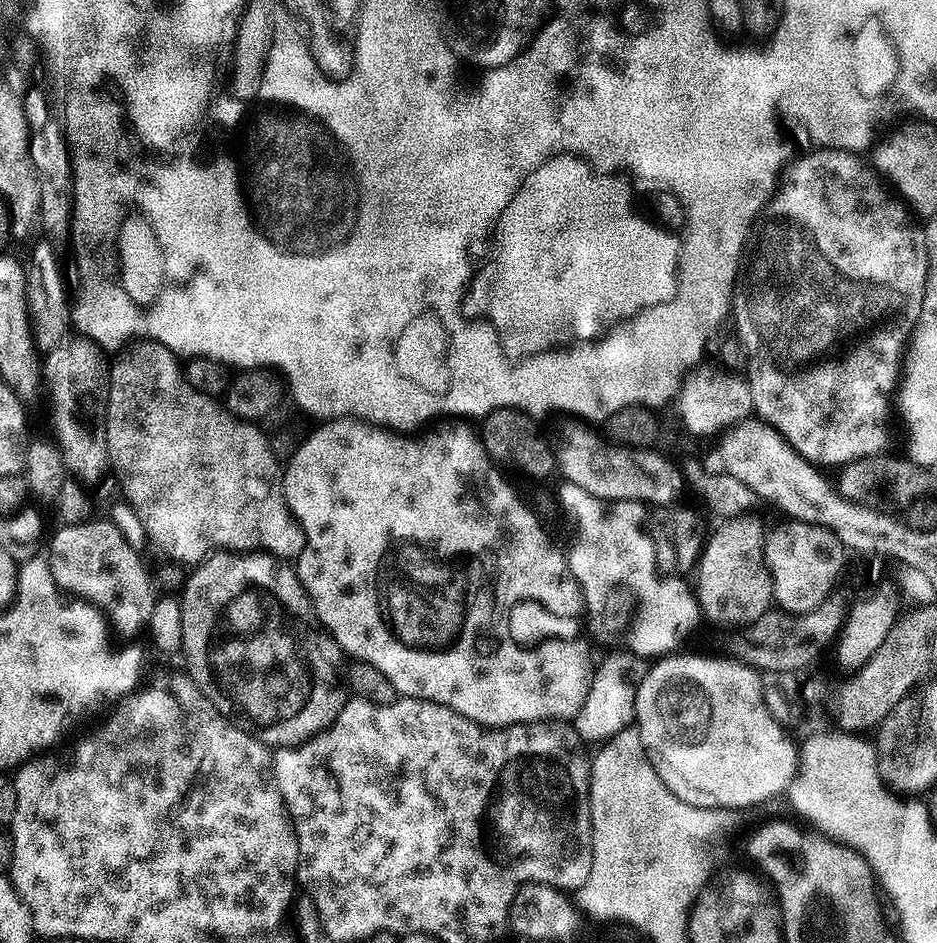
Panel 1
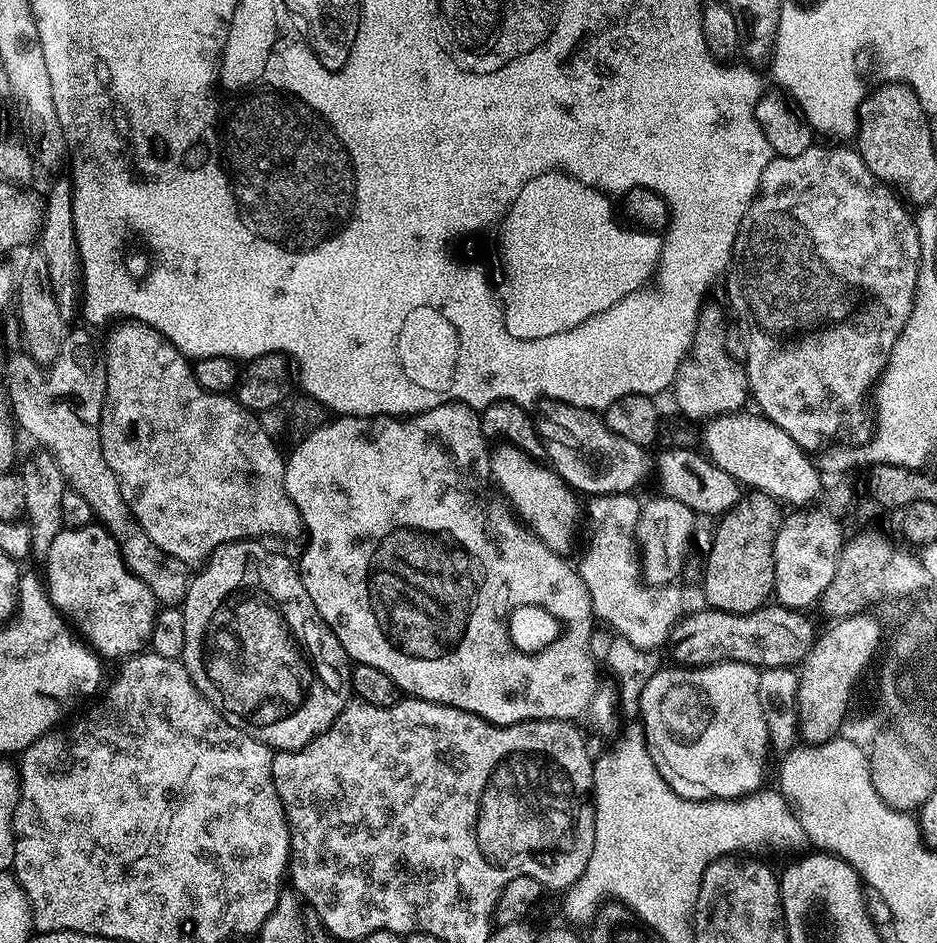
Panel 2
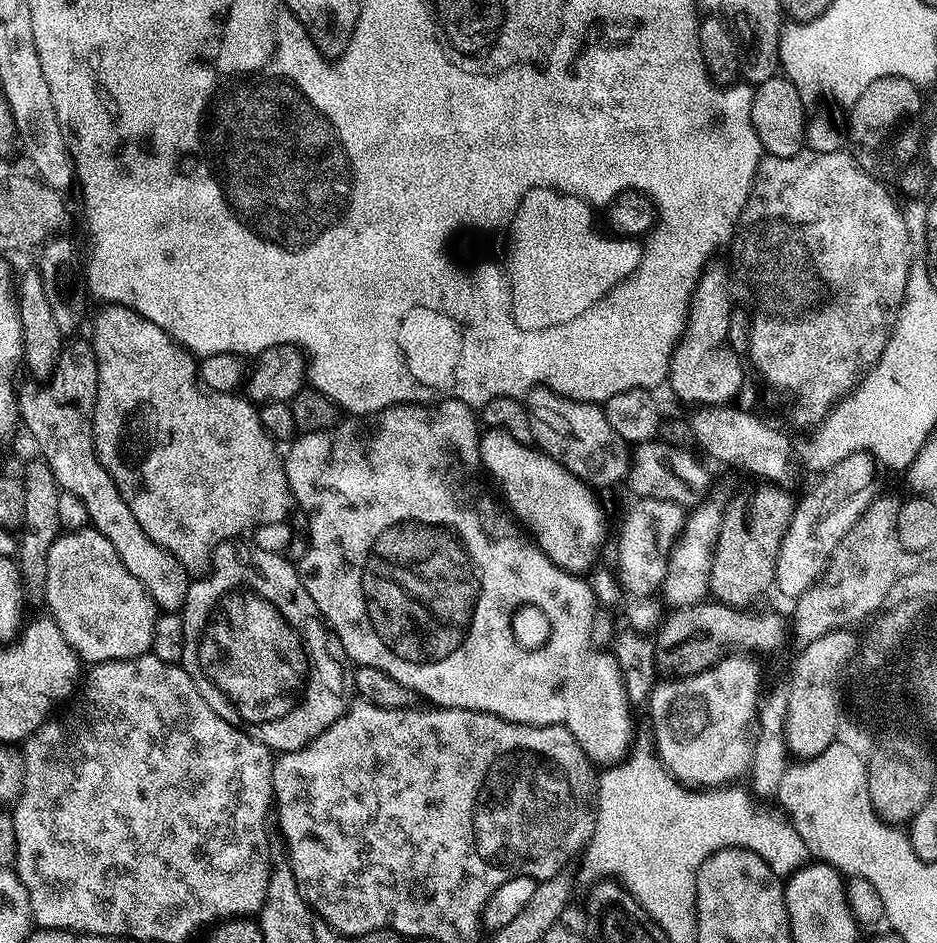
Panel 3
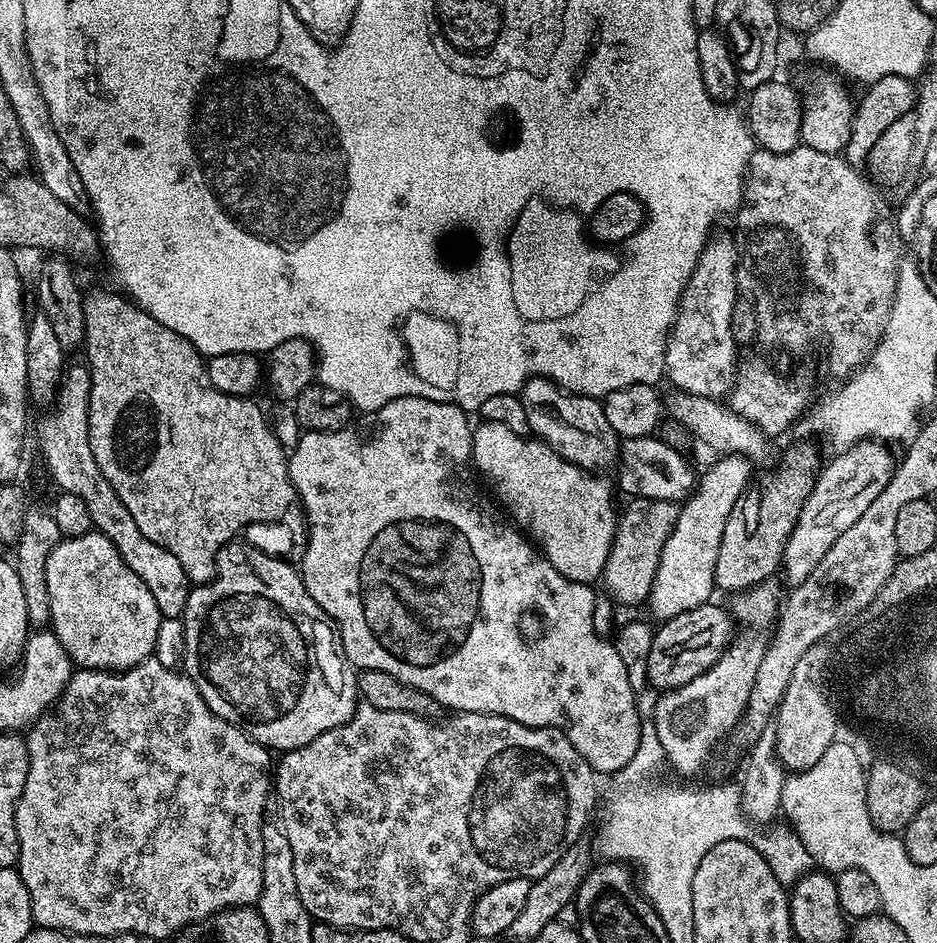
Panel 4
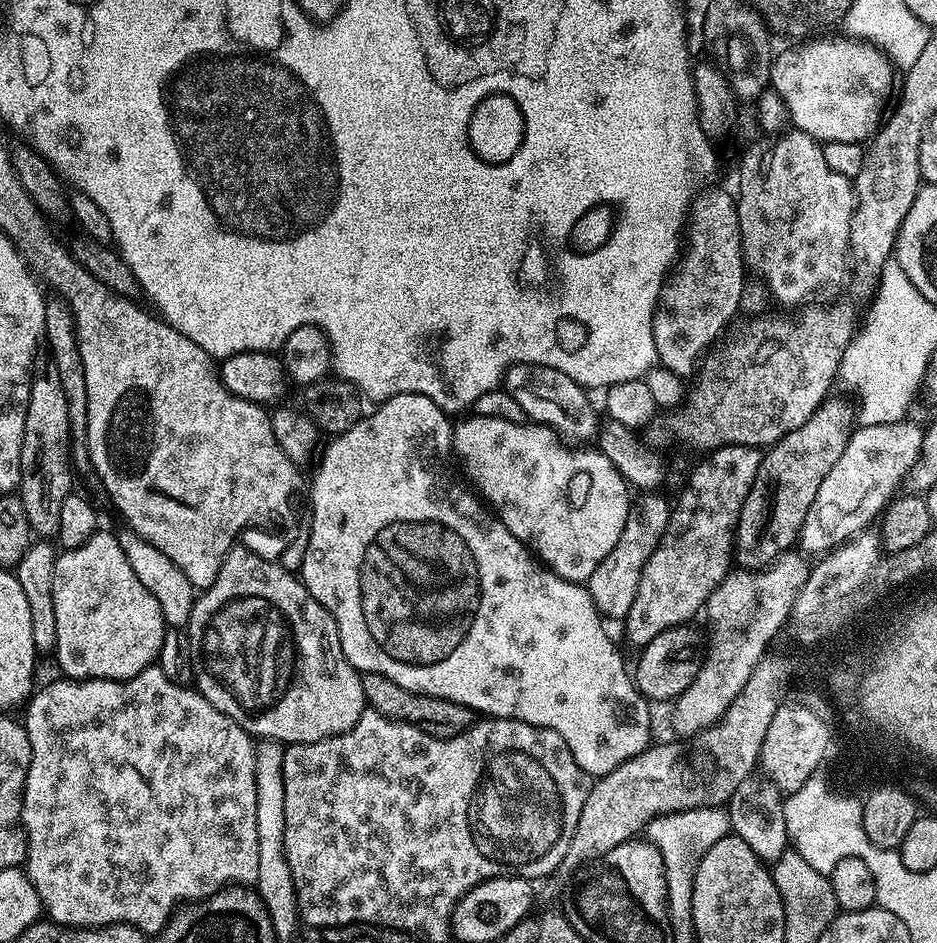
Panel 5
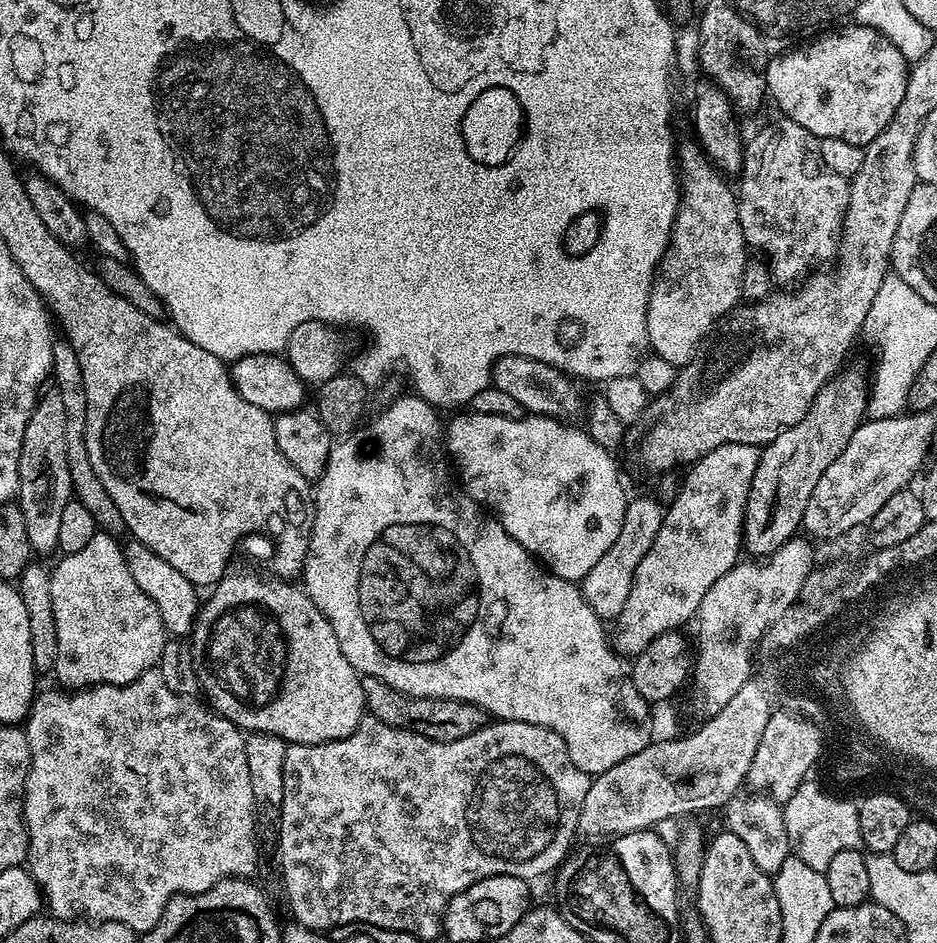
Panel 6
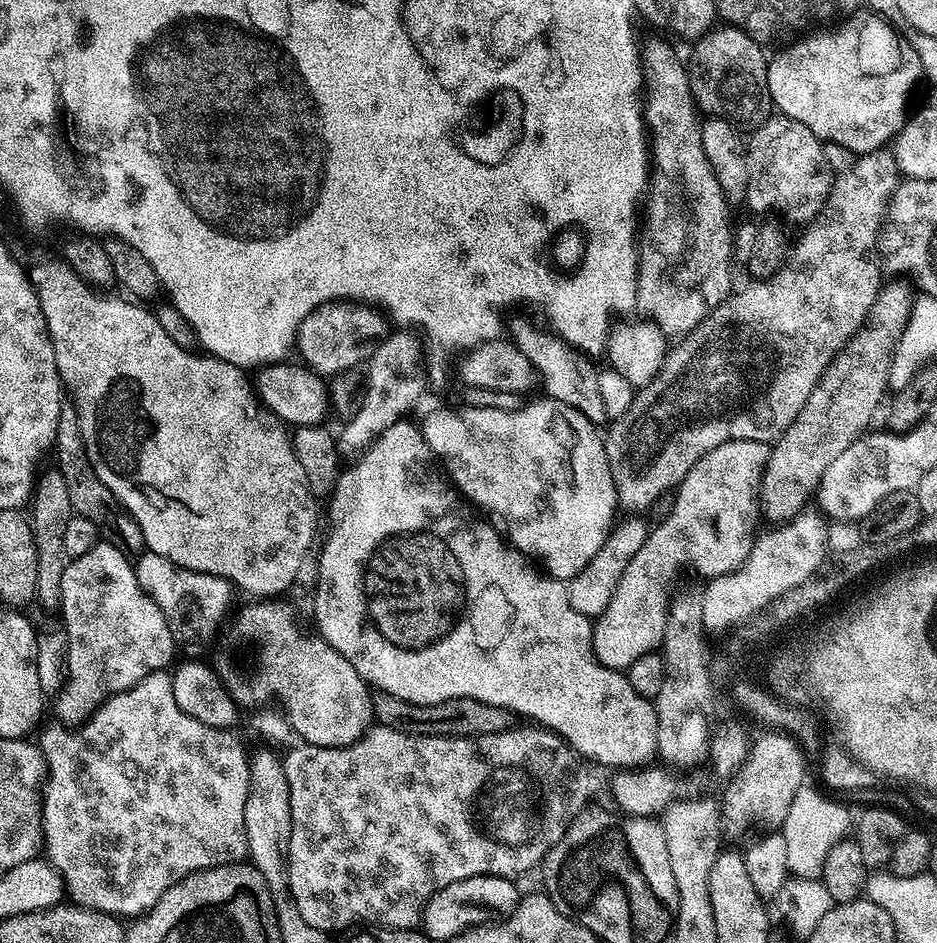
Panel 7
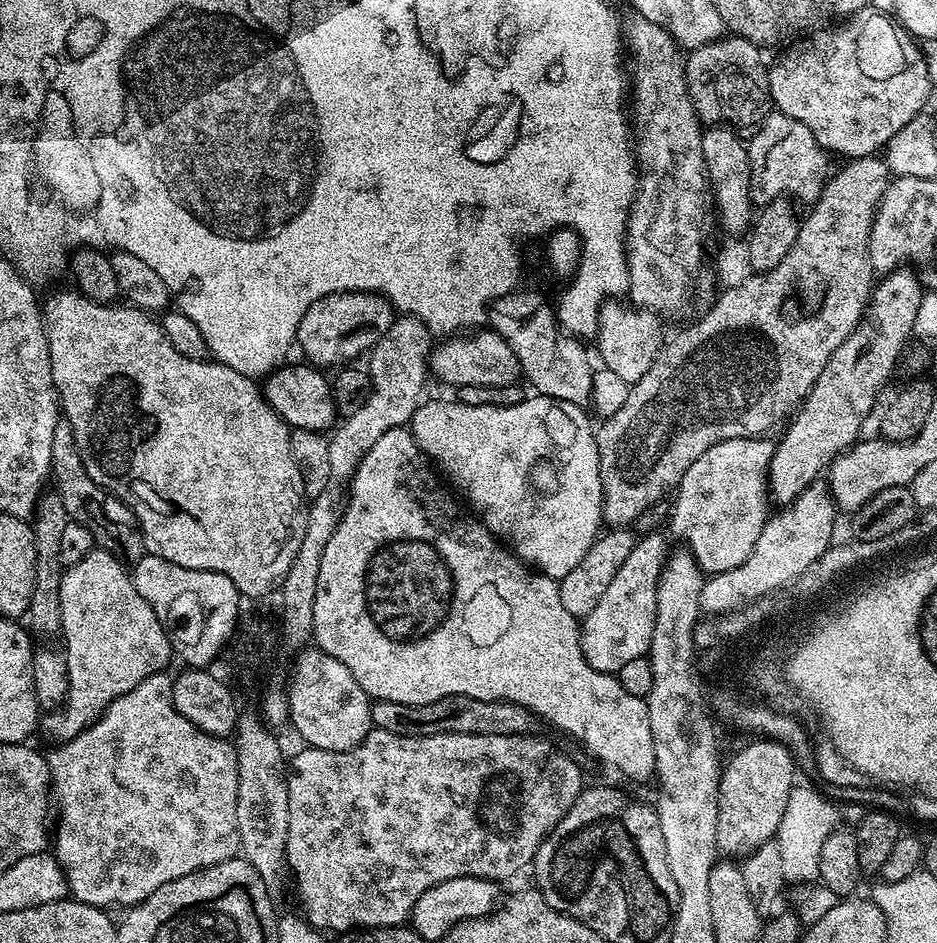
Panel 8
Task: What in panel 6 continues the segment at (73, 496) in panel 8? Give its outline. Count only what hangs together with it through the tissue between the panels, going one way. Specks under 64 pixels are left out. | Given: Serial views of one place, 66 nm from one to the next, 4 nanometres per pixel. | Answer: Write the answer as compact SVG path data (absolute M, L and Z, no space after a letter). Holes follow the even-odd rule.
M57 339L52 345L52 376L54 381L56 380L55 391L62 398L64 411L62 443L66 466L70 470L74 498L82 506L86 506L90 514L94 514L97 529L107 532L110 536L123 537L126 529L122 514L118 506L114 506L114 498L106 494L106 486L102 486L98 474L94 474L94 466L90 466L90 454L86 451L86 392L82 386L82 372L78 366L78 358L66 339Z

